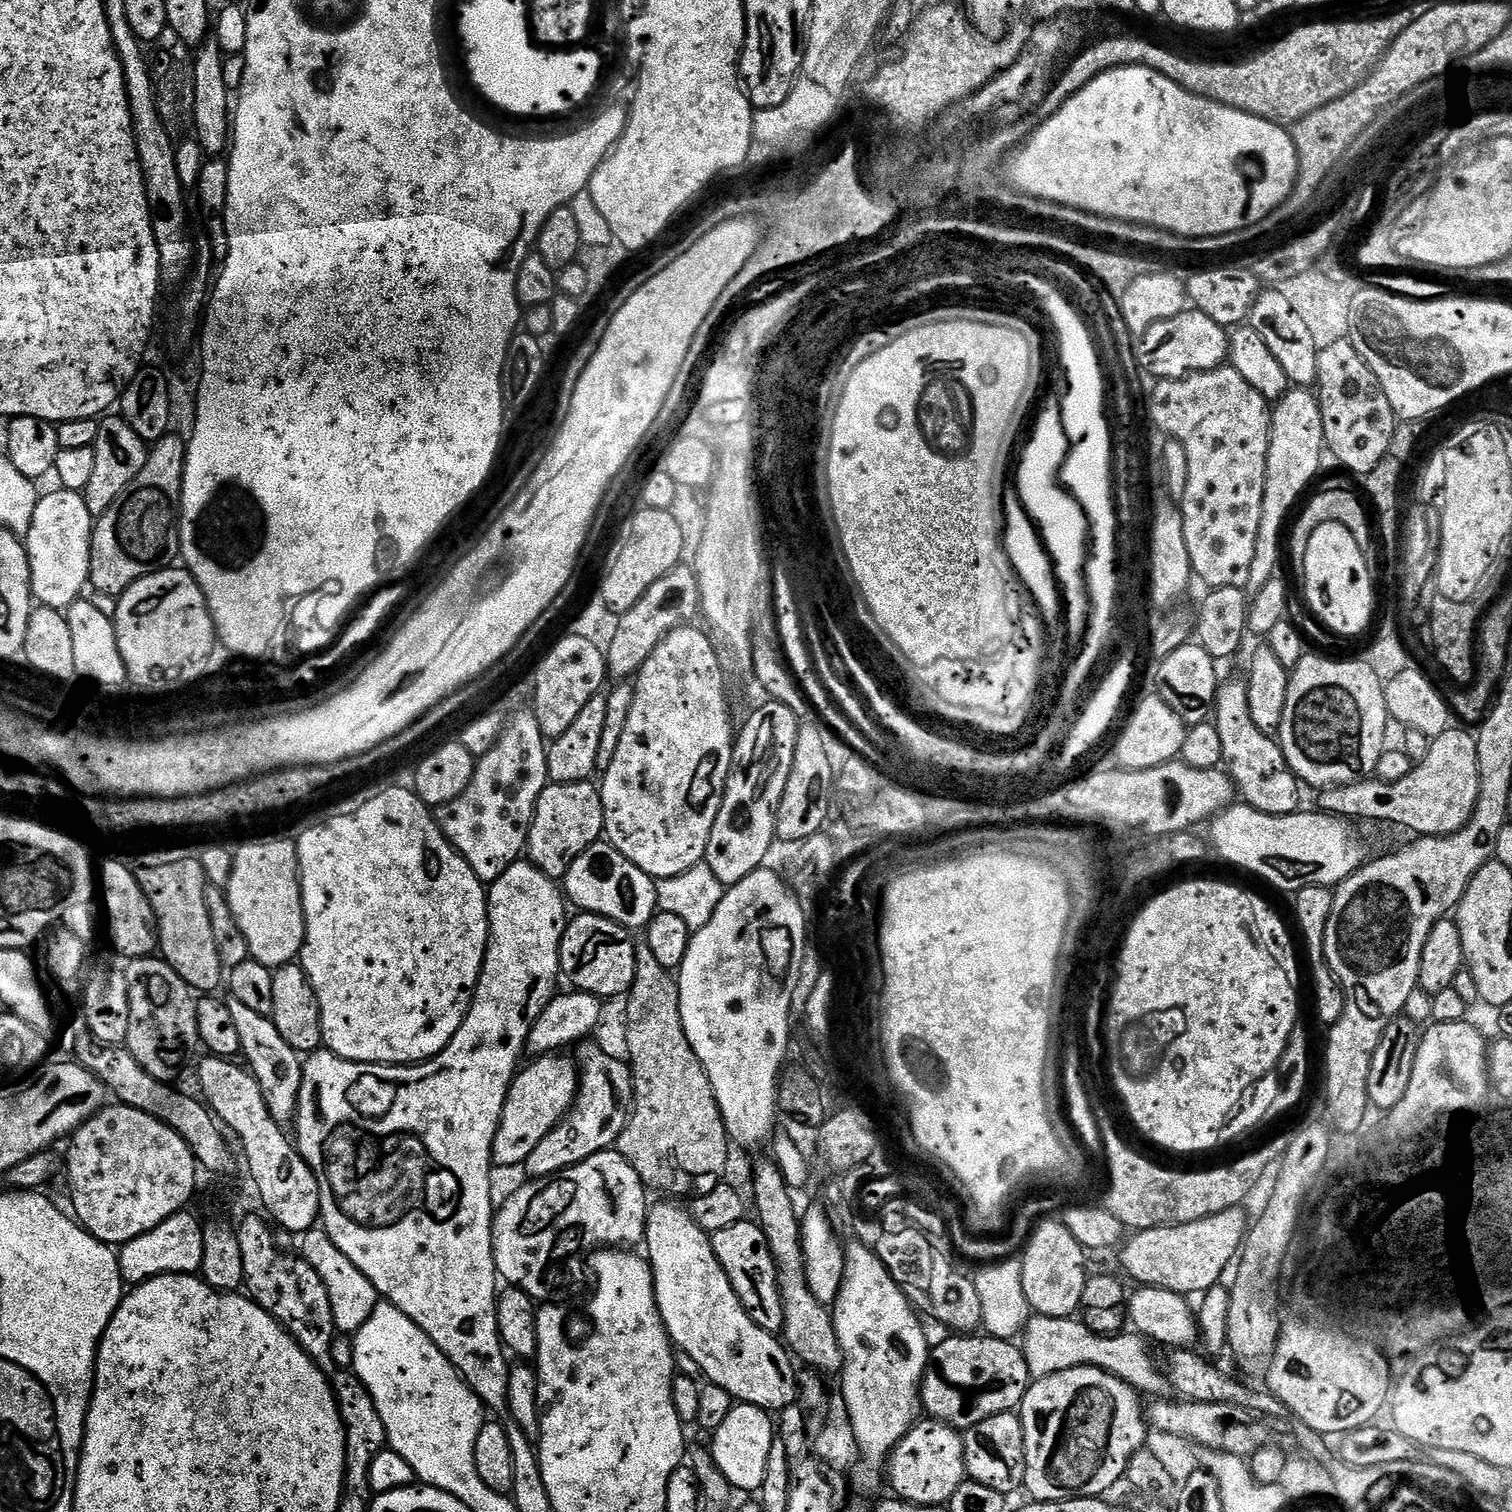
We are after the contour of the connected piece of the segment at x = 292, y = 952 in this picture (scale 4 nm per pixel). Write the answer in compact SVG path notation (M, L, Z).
M256 840L235 849L236 864L228 877L228 904L240 923L240 932L248 939L251 959L273 970L291 964L304 946L304 895L300 892L300 858L295 843L288 840Z

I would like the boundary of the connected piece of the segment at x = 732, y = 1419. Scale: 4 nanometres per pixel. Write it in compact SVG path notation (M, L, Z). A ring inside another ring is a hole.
M737 1403L730 1410L726 1422L711 1433L710 1451L713 1462L722 1470L733 1489L744 1492L759 1493L762 1478L766 1478L766 1462L770 1458L770 1446L774 1439L772 1433L773 1417L764 1409L753 1404Z

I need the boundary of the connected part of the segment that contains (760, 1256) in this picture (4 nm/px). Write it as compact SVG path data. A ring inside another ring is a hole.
M741 1222L711 1233L714 1254L726 1270L746 1314L750 1314L752 1321L762 1330L776 1334L784 1326L782 1298L776 1281L776 1263L770 1254L766 1234L762 1234L759 1223L748 1223Z

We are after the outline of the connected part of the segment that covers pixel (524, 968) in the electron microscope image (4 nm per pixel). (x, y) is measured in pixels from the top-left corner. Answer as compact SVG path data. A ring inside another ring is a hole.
M521 858L510 865L506 874L491 881L488 893L488 952L484 956L484 969L480 972L480 981L476 993L472 996L472 1005L468 1007L468 1017L454 1034L454 1038L438 1055L431 1060L419 1064L397 1066L395 1064L359 1064L353 1060L343 1060L333 1052L317 1050L303 1061L304 1077L300 1087L300 1106L296 1113L294 1129L294 1144L299 1149L300 1156L312 1168L318 1182L321 1194L320 1215L322 1227L328 1237L370 1278L370 1282L387 1303L398 1306L406 1318L416 1323L424 1333L446 1354L446 1358L464 1377L464 1381L474 1390L485 1409L503 1413L508 1406L508 1369L509 1357L500 1342L500 1331L496 1321L496 1301L498 1299L498 1273L494 1254L492 1253L492 1221L494 1219L494 1203L492 1204L492 1147L496 1131L500 1125L500 1115L508 1092L512 1089L512 1080L521 1067L520 1055L525 1055L530 1038L530 1030L538 1016L557 995L556 979L561 979L560 943L564 937L564 930L568 927L570 913L566 903L565 893L561 885L551 880L540 868Z

